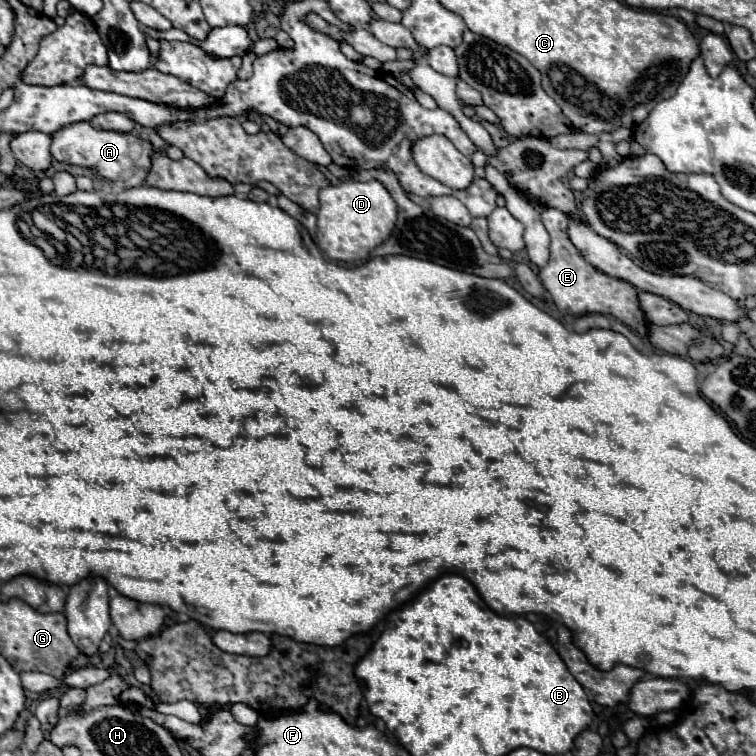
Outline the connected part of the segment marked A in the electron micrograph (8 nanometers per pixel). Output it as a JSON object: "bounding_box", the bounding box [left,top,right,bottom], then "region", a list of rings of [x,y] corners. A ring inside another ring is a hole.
{"bounding_box":[50,122,154,188],"region":[[[78,122],[78,124],[66,126],[58,132],[54,132],[50,150],[52,150],[54,160],[58,160],[62,164],[94,170],[110,182],[122,182],[124,180],[126,188],[134,188],[134,186],[144,184],[144,180],[150,172],[150,160],[154,156],[154,148],[148,140],[142,140],[134,134],[94,130],[88,122]]]}

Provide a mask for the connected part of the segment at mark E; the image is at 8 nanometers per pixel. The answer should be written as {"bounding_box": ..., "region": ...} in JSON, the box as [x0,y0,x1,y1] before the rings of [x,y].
{"bounding_box":[540,208,648,336],"region":[[[546,208],[542,212],[542,222],[552,238],[550,242],[550,260],[548,264],[540,270],[540,280],[546,286],[546,290],[552,296],[552,302],[558,306],[562,314],[572,312],[576,316],[582,314],[604,314],[604,316],[614,316],[622,320],[626,326],[630,326],[634,332],[640,336],[648,334],[648,322],[644,312],[640,310],[638,294],[636,288],[620,278],[612,278],[604,272],[598,272],[594,266],[586,264],[586,260],[576,252],[572,240],[566,236],[566,224],[568,216],[560,210]]]}

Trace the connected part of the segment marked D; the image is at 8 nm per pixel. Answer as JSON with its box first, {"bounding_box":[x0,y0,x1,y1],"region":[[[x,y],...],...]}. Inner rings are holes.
{"bounding_box":[316,180,396,262],"region":[[[344,180],[340,184],[326,186],[320,190],[320,204],[322,204],[322,212],[318,210],[316,240],[320,250],[328,254],[330,260],[344,260],[344,262],[366,260],[368,254],[376,246],[380,246],[394,228],[396,204],[378,180],[370,180],[370,182]],[[356,226],[368,230],[356,230]]]}

